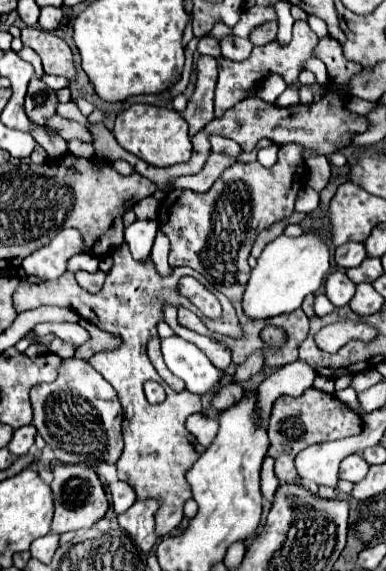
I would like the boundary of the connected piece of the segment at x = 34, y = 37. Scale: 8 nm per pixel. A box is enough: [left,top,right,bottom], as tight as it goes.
[21,27,75,79]

